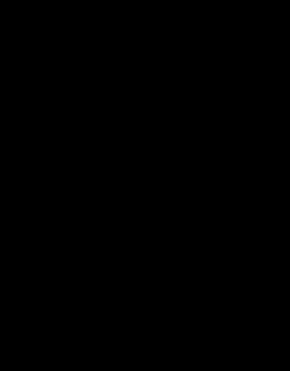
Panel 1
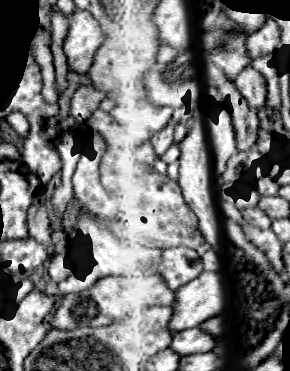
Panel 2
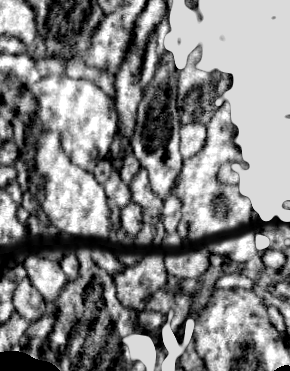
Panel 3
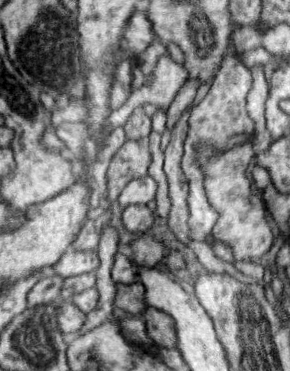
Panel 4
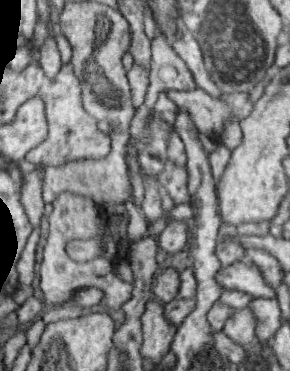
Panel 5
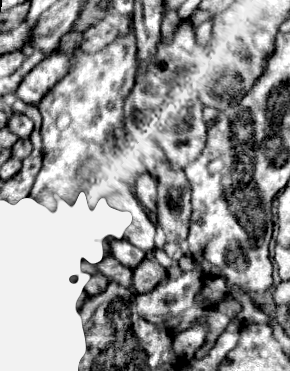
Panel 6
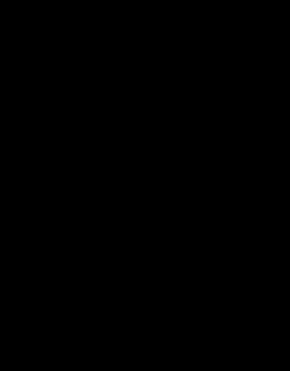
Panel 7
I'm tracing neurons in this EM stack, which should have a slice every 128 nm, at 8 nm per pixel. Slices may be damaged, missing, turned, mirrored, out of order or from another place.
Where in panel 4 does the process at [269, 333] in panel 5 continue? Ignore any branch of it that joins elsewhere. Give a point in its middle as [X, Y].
[49, 288]

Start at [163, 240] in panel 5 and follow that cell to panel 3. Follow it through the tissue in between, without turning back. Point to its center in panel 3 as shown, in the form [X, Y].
[132, 217]

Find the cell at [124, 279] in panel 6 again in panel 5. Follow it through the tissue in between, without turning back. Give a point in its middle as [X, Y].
[175, 311]

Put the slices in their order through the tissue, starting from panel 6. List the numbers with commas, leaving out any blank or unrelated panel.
6, 3, 5, 4, 2

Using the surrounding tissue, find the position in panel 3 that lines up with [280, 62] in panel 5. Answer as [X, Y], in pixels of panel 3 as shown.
[25, 49]

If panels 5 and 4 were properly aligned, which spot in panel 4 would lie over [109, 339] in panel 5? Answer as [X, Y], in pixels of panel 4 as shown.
[203, 309]

